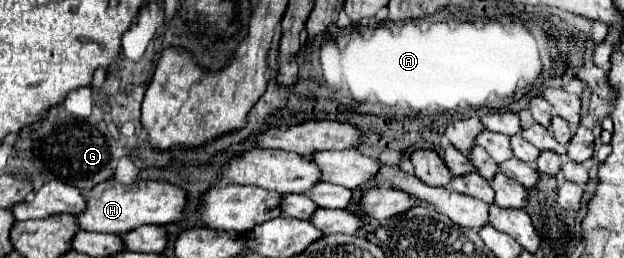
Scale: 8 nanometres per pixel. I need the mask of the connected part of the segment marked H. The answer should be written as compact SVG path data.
M116 180L102 182L94 186L88 196L90 208L82 216L76 216L82 230L90 232L112 232L112 234L126 234L144 224L174 224L184 218L186 208L186 190L168 182L154 182L154 180L140 180L136 184L120 184Z

